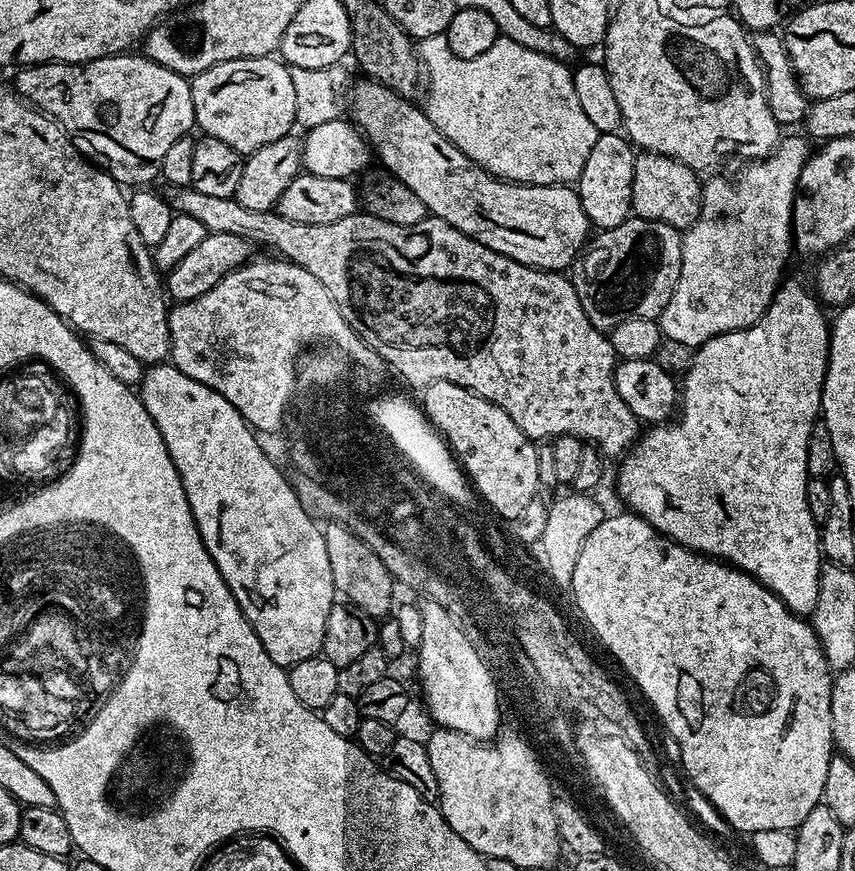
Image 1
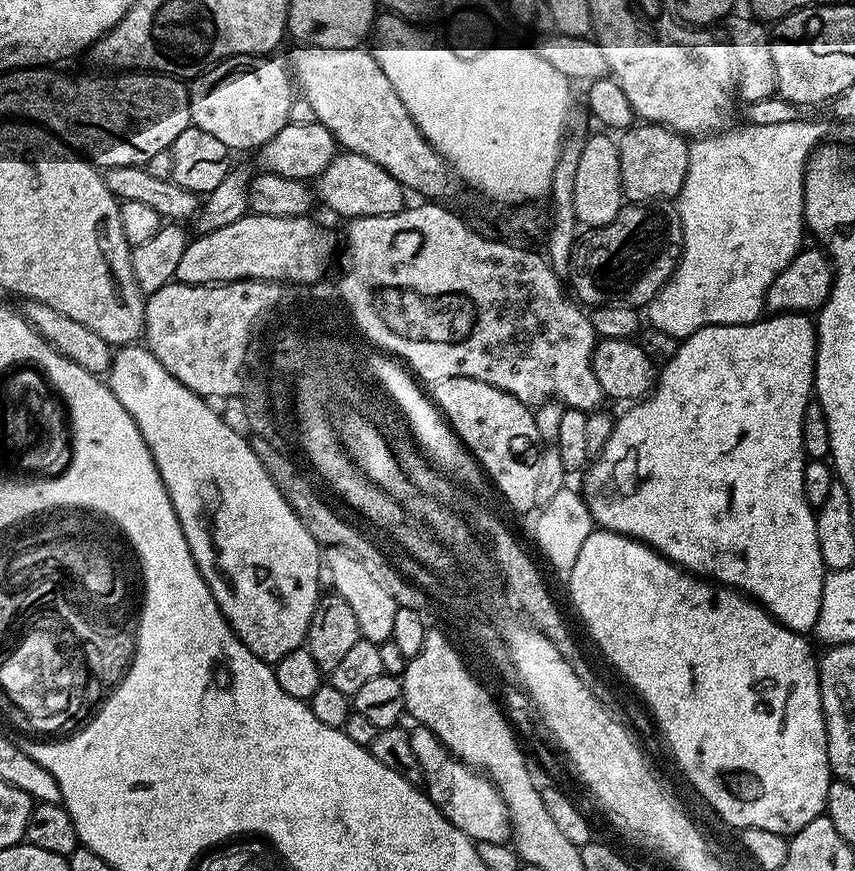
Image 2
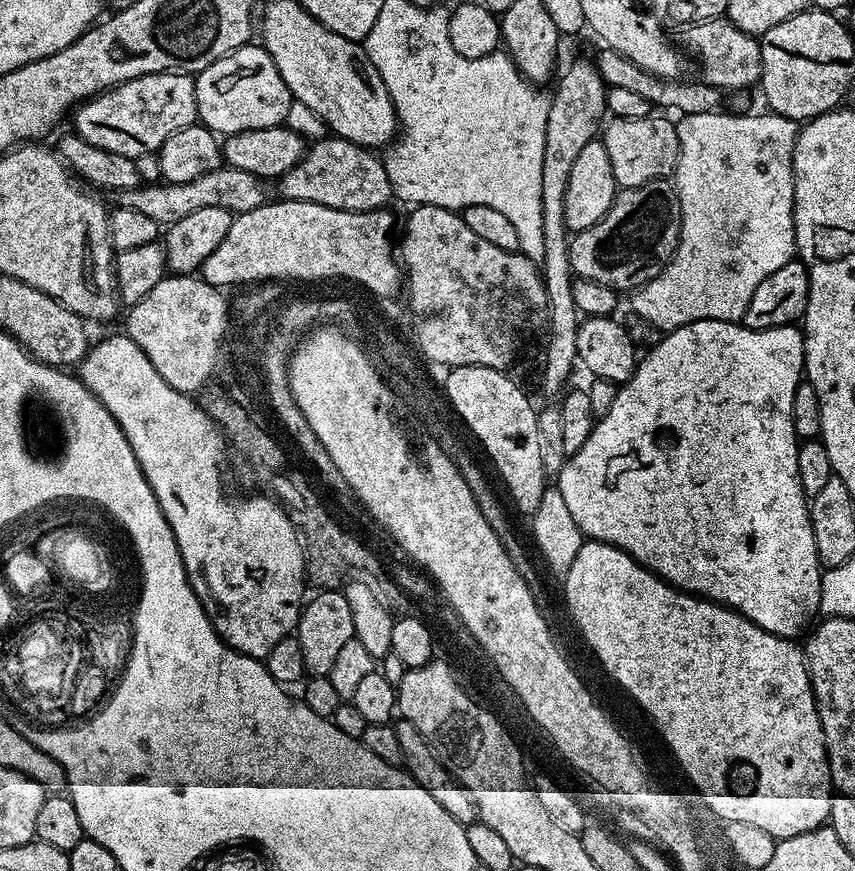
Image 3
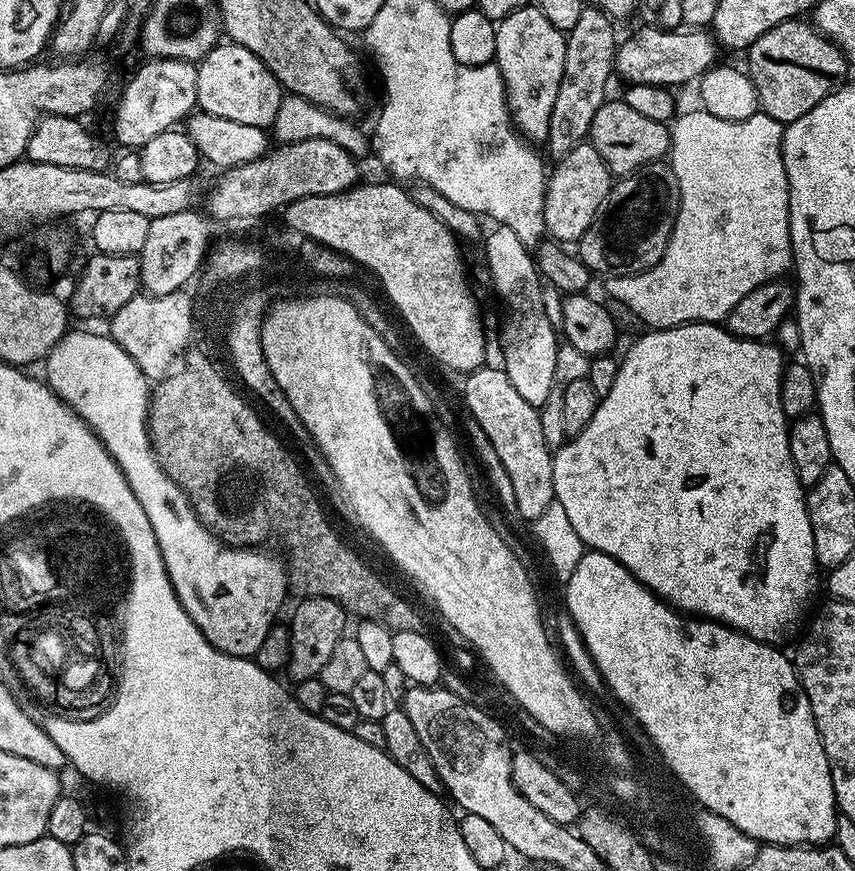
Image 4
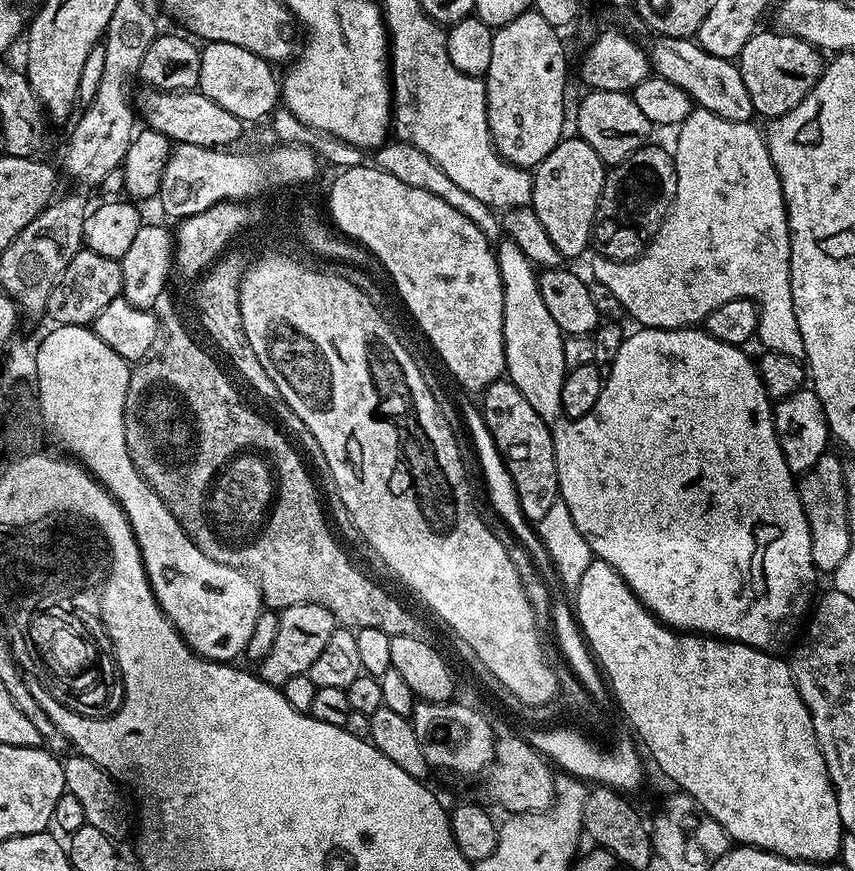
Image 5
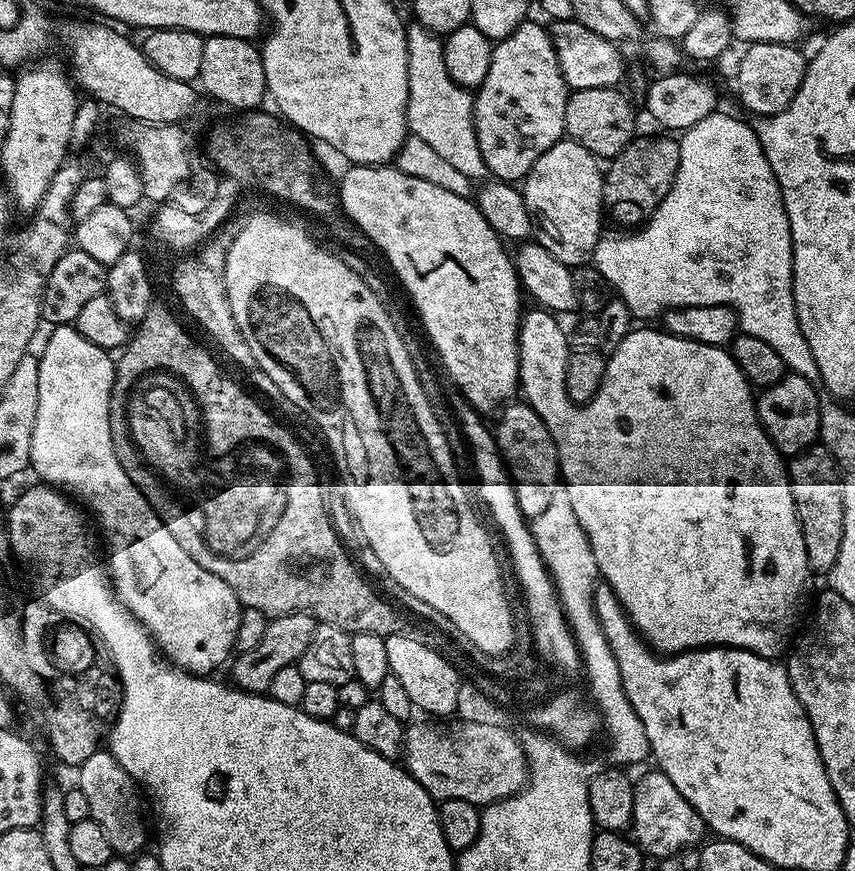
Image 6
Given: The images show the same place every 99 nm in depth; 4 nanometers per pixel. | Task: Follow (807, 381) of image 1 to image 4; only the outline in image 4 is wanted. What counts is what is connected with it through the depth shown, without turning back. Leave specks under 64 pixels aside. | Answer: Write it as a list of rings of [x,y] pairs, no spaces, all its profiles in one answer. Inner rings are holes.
[[[697,322],[680,324],[676,328],[658,328],[645,331],[633,340],[636,341],[620,360],[618,378],[614,378],[610,394],[601,396],[600,404],[594,410],[594,418],[586,422],[586,430],[566,439],[555,449],[552,458],[555,503],[565,508],[585,549],[604,552],[614,558],[622,566],[626,566],[626,570],[630,570],[630,574],[634,574],[638,582],[642,582],[664,603],[672,605],[681,613],[715,620],[718,624],[735,628],[764,644],[784,646],[787,640],[795,641],[801,635],[813,607],[818,565],[814,554],[814,534],[808,517],[806,489],[800,483],[794,470],[794,462],[790,458],[790,417],[782,410],[780,391],[786,367],[783,356],[785,353],[775,343],[768,344],[772,342],[743,340],[741,336],[733,336],[727,327],[719,323]]]

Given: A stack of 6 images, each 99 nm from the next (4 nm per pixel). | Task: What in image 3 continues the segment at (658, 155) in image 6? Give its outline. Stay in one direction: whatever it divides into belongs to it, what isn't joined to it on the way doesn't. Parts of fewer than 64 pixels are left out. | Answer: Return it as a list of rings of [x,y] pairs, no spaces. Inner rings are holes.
[[[671,179],[651,180],[642,186],[617,191],[610,210],[594,226],[575,233],[568,241],[569,262],[579,279],[589,280],[607,288],[635,290],[649,284],[672,261],[680,241],[680,199]]]

